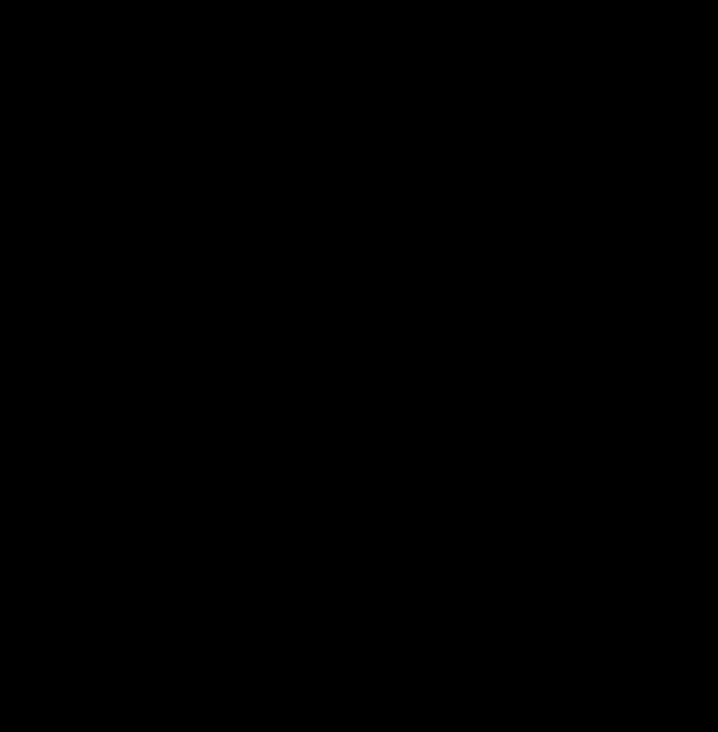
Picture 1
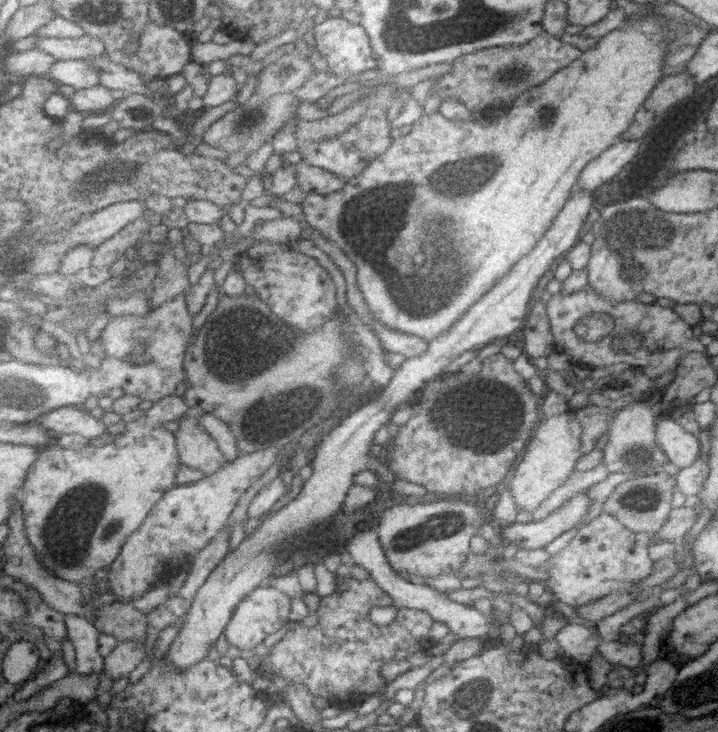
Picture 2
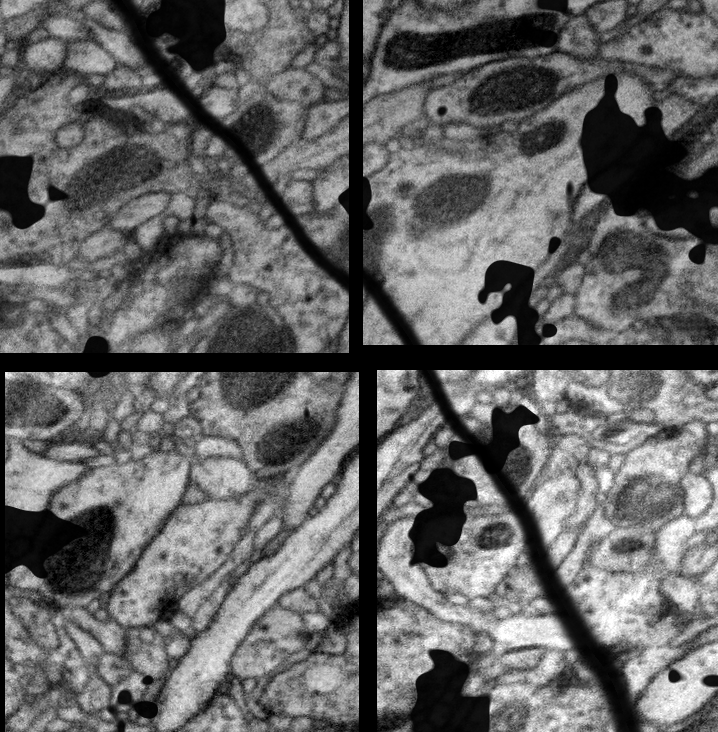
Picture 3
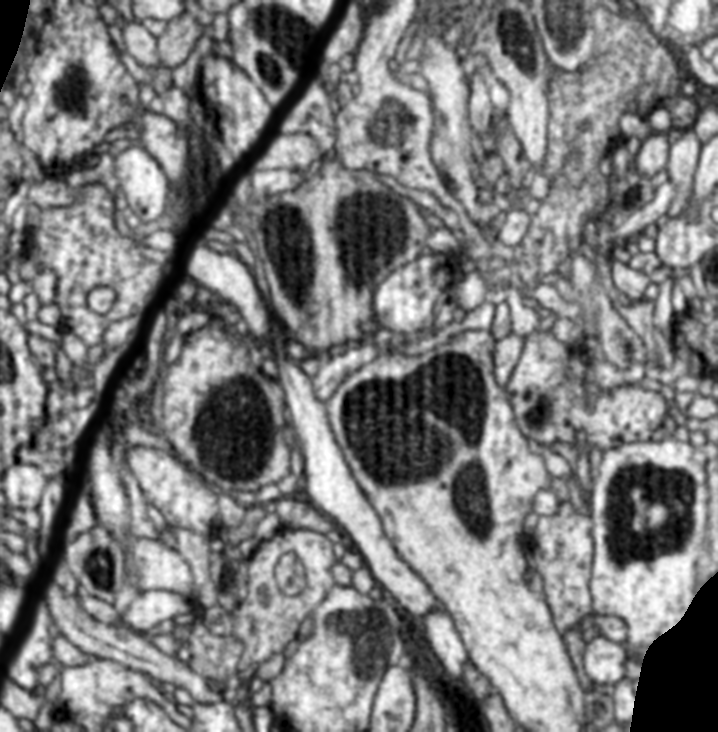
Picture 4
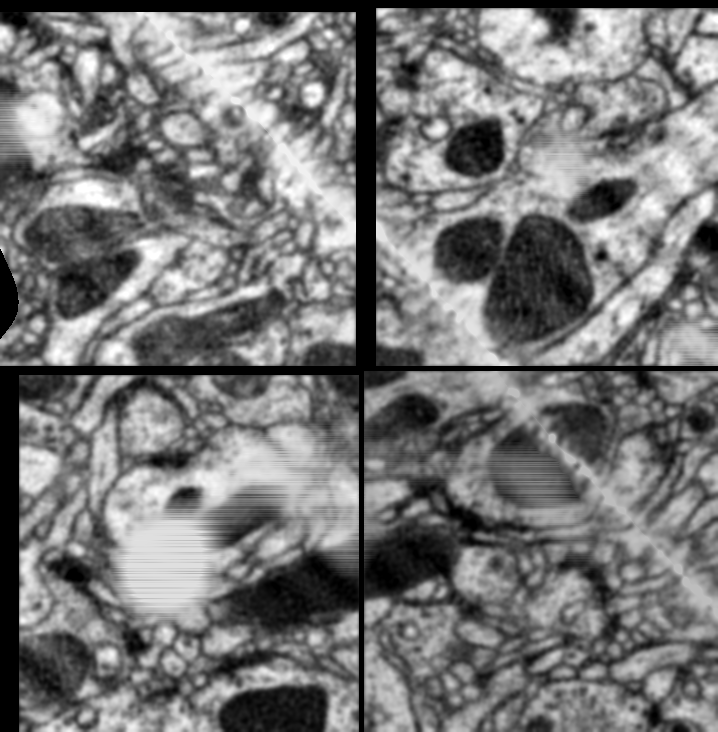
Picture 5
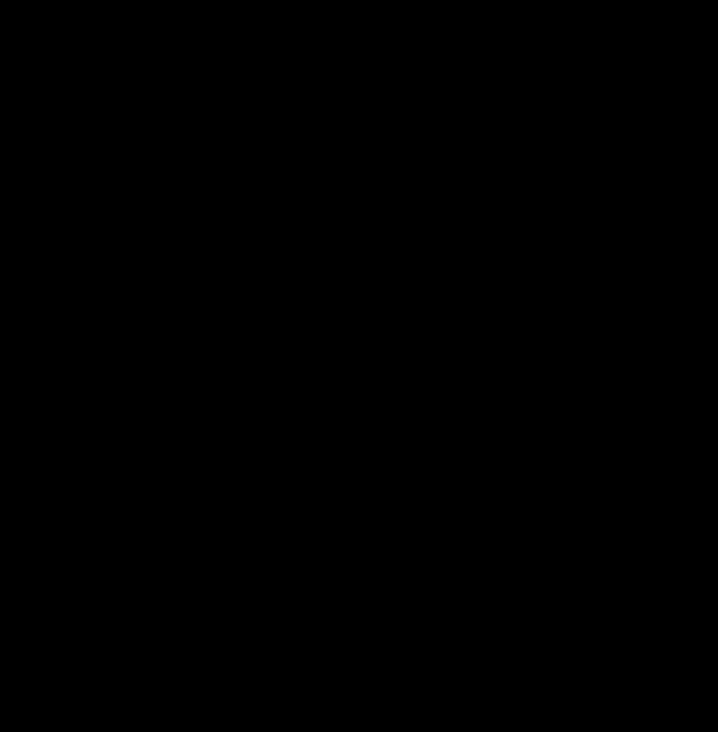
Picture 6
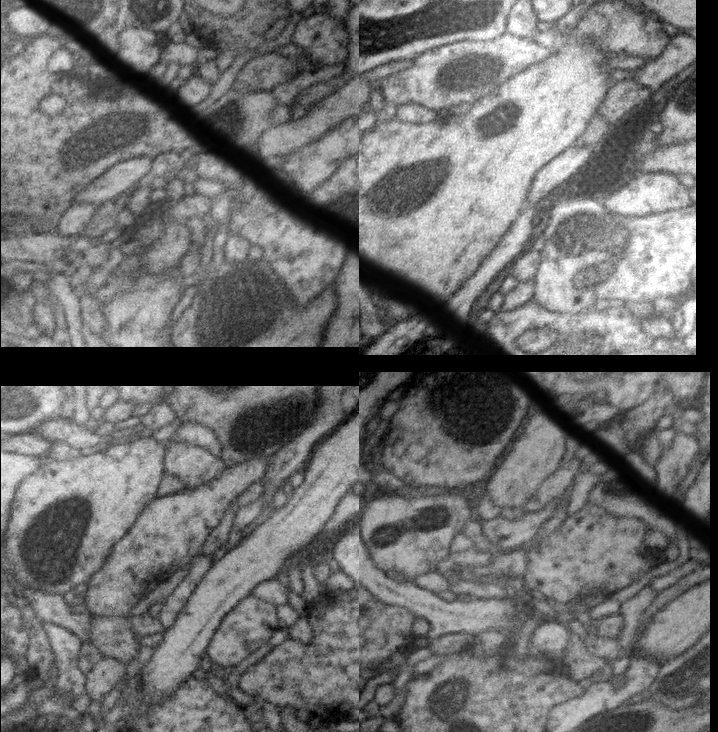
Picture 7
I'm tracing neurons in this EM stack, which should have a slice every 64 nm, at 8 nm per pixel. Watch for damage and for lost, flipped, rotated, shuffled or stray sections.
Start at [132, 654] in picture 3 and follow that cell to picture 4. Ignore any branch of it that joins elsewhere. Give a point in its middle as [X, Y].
[175, 45]

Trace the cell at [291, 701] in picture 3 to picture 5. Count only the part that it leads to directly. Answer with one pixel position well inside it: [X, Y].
[438, 647]

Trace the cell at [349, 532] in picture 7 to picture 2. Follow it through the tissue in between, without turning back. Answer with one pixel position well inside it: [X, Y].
[366, 551]

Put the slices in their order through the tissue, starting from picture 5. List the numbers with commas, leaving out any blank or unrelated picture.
5, 4, 2, 7, 3

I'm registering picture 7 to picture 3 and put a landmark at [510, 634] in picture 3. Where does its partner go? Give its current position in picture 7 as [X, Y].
[447, 617]

